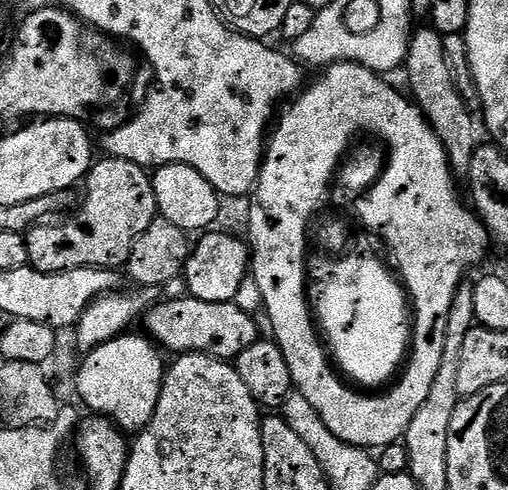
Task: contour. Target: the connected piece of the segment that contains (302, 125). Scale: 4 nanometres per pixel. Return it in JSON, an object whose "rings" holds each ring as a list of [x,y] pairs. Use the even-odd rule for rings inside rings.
{"rings":[[[336,62],[333,66],[324,67],[318,74],[321,75],[310,86],[308,83],[280,111],[267,138],[261,171],[250,197],[251,212],[247,245],[251,251],[251,276],[255,280],[255,284],[259,284],[259,292],[263,292],[263,300],[265,301],[263,310],[264,313],[269,313],[269,322],[273,325],[274,335],[272,334],[272,337],[283,352],[283,356],[287,356],[287,368],[291,368],[294,387],[303,396],[307,396],[307,404],[311,404],[311,408],[315,408],[315,412],[319,412],[323,424],[327,424],[327,428],[332,434],[339,436],[339,440],[352,446],[384,448],[393,443],[400,443],[404,439],[405,429],[411,424],[415,412],[419,412],[419,408],[423,408],[423,400],[427,400],[427,392],[431,392],[431,384],[435,384],[435,372],[439,372],[439,360],[443,360],[443,340],[447,328],[447,316],[451,312],[455,292],[463,285],[464,278],[461,277],[464,276],[465,270],[479,265],[484,260],[485,253],[491,250],[491,243],[489,233],[486,232],[481,219],[467,205],[463,194],[463,199],[461,199],[461,194],[457,191],[456,180],[458,181],[458,179],[455,177],[453,167],[449,165],[447,152],[443,148],[439,136],[435,136],[435,132],[429,127],[428,120],[417,105],[410,101],[404,93],[401,95],[382,75],[354,62]],[[360,130],[365,134],[378,134],[389,145],[389,163],[386,164],[381,179],[374,186],[367,187],[365,191],[359,188],[355,194],[351,195],[346,192],[347,176],[355,164],[357,149],[365,142],[364,136],[357,134]],[[332,214],[333,223],[326,228],[321,242],[317,242],[317,238],[313,234],[319,233],[321,226],[313,221],[316,218],[329,218]],[[349,242],[355,242],[359,252],[365,254],[365,258],[367,258],[365,264],[361,264],[361,260],[353,256]],[[413,306],[417,306],[417,332],[415,332],[417,338],[405,336],[403,312],[411,316]]]}

